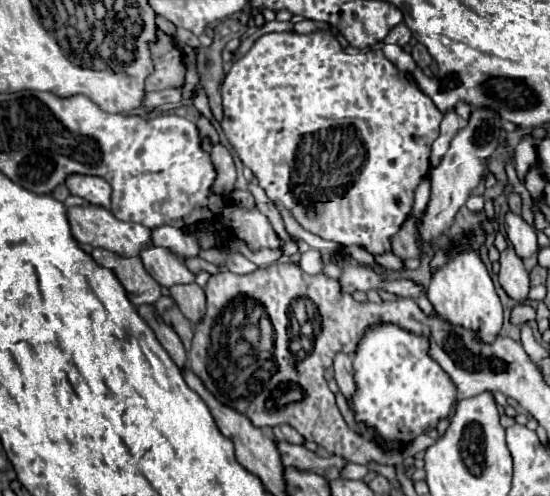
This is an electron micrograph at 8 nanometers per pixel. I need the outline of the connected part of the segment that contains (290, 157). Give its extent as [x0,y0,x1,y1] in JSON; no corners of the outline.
[222,31,442,253]

